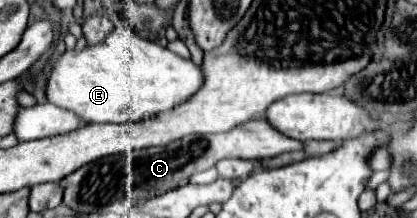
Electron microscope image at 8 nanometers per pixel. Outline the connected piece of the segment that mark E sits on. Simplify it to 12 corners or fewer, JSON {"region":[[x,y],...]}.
{"region":[[123,27],[65,51],[47,99],[87,123],[157,117],[203,69]]}

